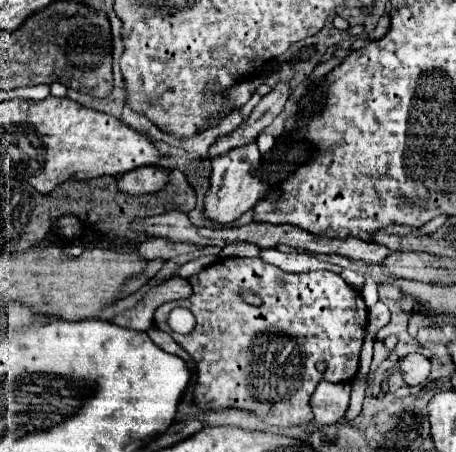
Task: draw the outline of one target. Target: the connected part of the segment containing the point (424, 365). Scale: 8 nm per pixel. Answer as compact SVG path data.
M408 354L400 358L400 372L408 386L416 386L420 382L426 382L430 374L430 360L422 354Z

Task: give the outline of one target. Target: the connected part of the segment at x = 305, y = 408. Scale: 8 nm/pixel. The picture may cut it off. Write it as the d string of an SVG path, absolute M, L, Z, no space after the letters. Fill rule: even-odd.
M220 258L188 280L194 290L192 296L162 304L154 314L154 324L168 332L198 362L198 384L194 390L194 402L198 406L214 410L220 406L252 410L266 416L270 426L302 424L312 420L308 400L318 382L350 382L356 376L368 308L360 290L348 286L342 276L328 270L290 274L262 258ZM242 292L260 296L262 304L248 304L242 298ZM176 306L184 306L196 316L196 326L190 334L176 334L168 326L168 314ZM316 362L324 362L326 370L318 372Z

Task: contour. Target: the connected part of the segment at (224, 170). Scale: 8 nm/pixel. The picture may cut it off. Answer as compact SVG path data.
M256 144L232 148L220 156L210 158L210 164L212 164L212 176L210 176L210 190L204 200L204 212L210 220L214 220L218 224L234 222L240 214L254 208L256 202L262 200L270 188L268 182L264 182L258 176L260 152L258 152Z

